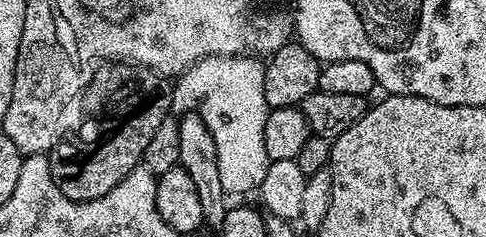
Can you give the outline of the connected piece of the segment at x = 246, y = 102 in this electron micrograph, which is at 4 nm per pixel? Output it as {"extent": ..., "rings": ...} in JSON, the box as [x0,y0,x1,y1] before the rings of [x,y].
{"extent":[170,54,270,198],"rings":[[[241,54],[239,56],[207,56],[205,60],[200,60],[194,66],[190,66],[184,72],[181,72],[178,79],[175,81],[176,89],[171,89],[170,95],[172,98],[173,105],[179,106],[180,103],[184,103],[183,106],[185,109],[188,110],[195,110],[200,113],[201,118],[206,122],[206,126],[210,126],[210,134],[214,134],[214,146],[218,146],[218,175],[222,177],[222,190],[226,193],[229,197],[235,198],[235,196],[240,196],[243,192],[252,192],[255,193],[257,189],[259,189],[260,183],[262,182],[262,178],[266,178],[266,170],[268,169],[268,165],[270,163],[268,159],[268,155],[266,154],[266,138],[264,135],[266,134],[266,118],[268,117],[268,113],[270,111],[268,107],[268,103],[266,102],[266,94],[264,93],[264,64],[261,61],[256,61],[255,58],[257,57],[252,54]]]}

